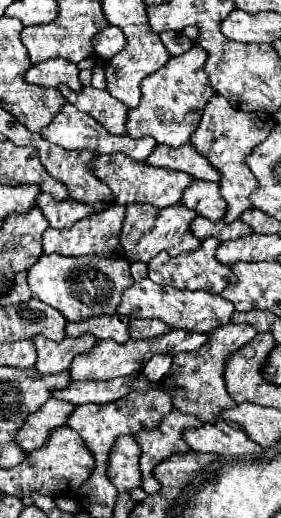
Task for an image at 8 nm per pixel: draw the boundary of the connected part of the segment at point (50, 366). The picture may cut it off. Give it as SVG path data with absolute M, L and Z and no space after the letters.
M35 335L31 341L37 349L35 369L41 375L49 375L49 373L67 371L71 359L77 353L87 353L97 339L93 339L93 335L79 335L75 339L65 337L61 343L53 343L51 339L45 339L43 335Z

